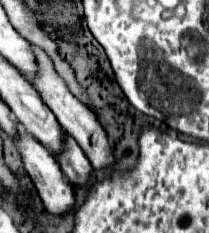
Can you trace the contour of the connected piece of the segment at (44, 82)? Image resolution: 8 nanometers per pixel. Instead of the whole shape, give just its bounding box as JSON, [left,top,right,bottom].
[28,41,114,169]

